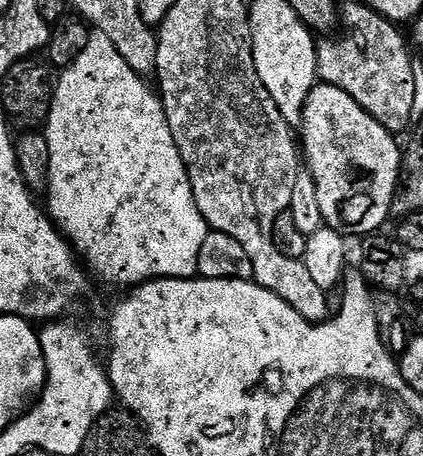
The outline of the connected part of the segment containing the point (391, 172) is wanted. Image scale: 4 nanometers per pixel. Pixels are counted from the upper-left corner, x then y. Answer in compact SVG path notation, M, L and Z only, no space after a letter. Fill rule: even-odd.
M316 84L316 86L309 92L309 96L305 100L305 108L303 109L303 124L301 127L303 133L303 142L301 138L301 150L305 155L306 169L313 176L313 180L317 184L317 204L321 204L321 216L323 217L326 229L335 230L344 236L352 236L351 234L361 234L360 236L374 235L379 225L382 224L386 218L392 217L391 205L395 199L395 190L399 186L399 175L401 173L401 146L397 143L396 135L392 134L390 130L386 130L379 121L373 116L369 116L369 112L365 112L361 108L361 104L357 104L357 100L353 100L353 96L349 96L349 92L345 92L336 86L329 86L326 84Z

